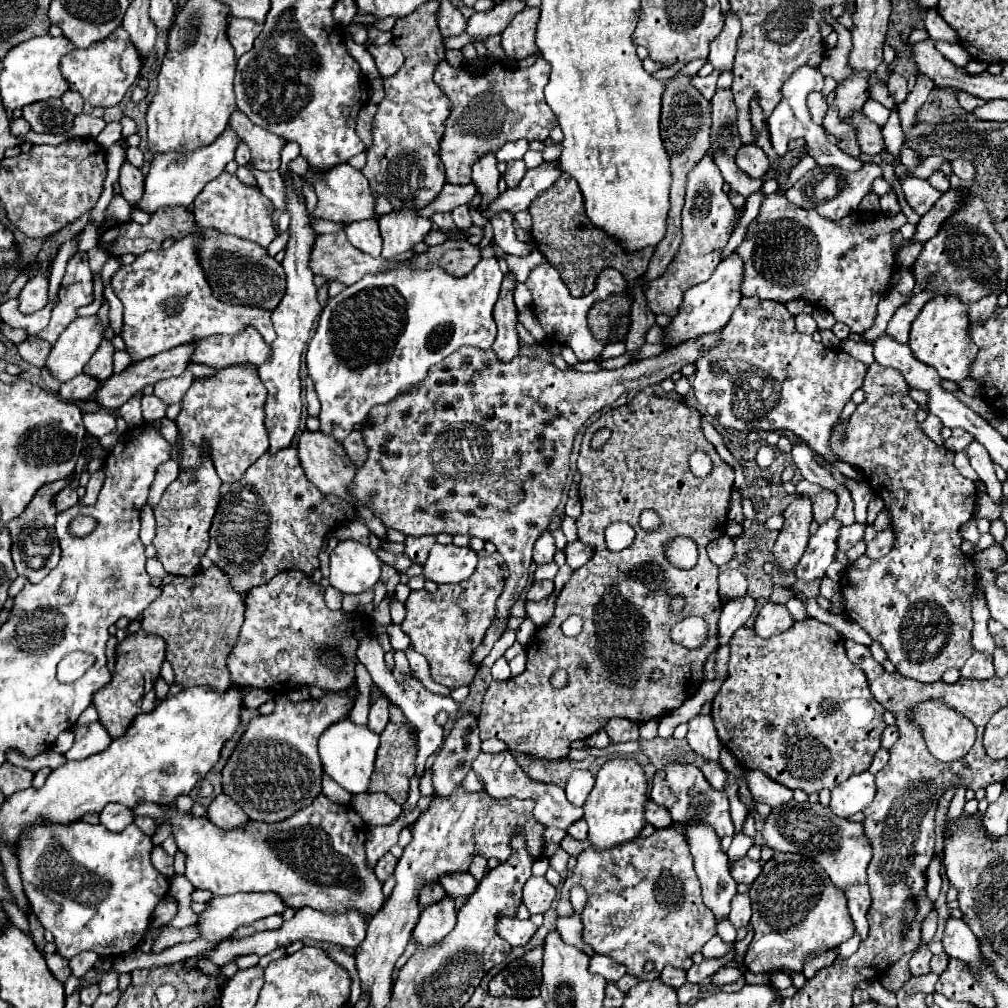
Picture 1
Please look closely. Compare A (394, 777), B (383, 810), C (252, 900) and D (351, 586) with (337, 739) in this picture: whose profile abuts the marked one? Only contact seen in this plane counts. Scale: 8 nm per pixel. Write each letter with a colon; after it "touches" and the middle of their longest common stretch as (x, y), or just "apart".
A: touches (374, 763)
B: touches (360, 793)
C: apart
D: apart

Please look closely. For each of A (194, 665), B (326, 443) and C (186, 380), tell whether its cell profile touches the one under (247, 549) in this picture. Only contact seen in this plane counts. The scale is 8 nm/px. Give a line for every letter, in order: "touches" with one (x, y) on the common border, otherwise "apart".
A: touches (229, 581)
B: touches (316, 486)
C: apart

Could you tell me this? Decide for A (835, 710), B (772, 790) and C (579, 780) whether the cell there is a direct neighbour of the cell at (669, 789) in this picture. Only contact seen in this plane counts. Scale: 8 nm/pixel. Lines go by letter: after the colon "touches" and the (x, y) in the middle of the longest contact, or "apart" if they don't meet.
A: apart
B: apart
C: apart

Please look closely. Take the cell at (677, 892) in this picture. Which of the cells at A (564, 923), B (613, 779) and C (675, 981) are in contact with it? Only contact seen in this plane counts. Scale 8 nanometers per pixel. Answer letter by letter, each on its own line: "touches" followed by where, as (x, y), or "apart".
A: touches (582, 929)
B: touches (615, 845)
C: touches (672, 966)

